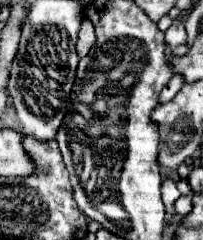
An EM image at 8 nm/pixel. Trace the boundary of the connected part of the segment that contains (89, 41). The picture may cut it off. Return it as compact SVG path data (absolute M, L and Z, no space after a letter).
M84 18L82 28L80 28L80 34L78 34L78 44L76 44L78 56L84 58L90 52L90 48L94 46L94 42L96 42L96 32L92 28L92 22L88 18Z

